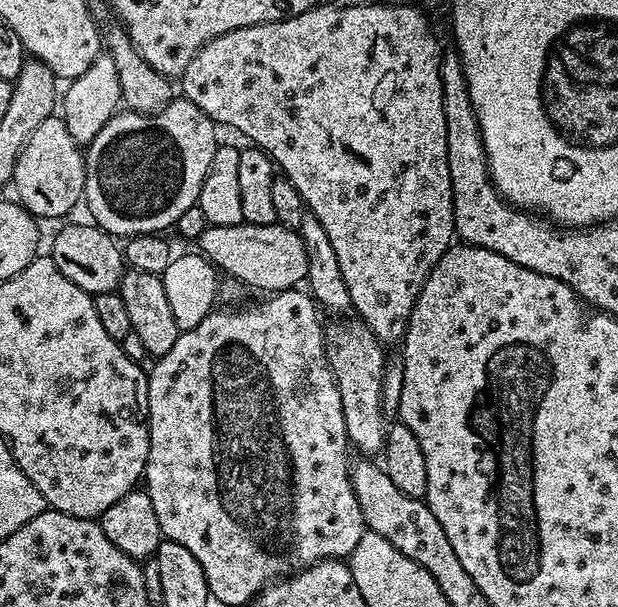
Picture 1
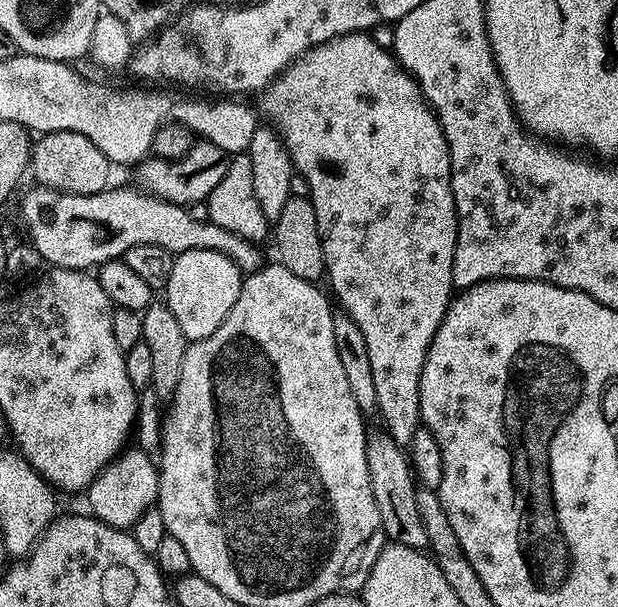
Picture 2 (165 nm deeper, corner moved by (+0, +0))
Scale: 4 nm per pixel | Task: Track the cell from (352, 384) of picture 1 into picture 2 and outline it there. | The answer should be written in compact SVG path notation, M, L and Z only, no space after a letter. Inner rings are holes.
M387 431L372 432L368 438L366 462L370 466L370 482L374 490L374 502L378 502L378 514L382 514L384 535L391 543L427 549L426 526L422 526L422 517L418 515L418 481L410 463L407 451L388 435Z

